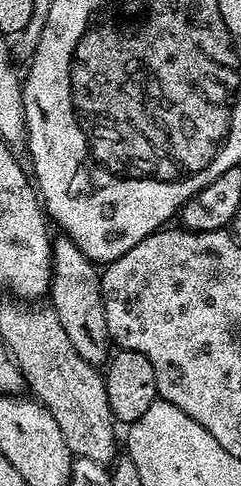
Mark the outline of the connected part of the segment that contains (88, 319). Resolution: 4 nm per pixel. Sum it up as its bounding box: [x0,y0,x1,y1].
[49,235,112,367]

